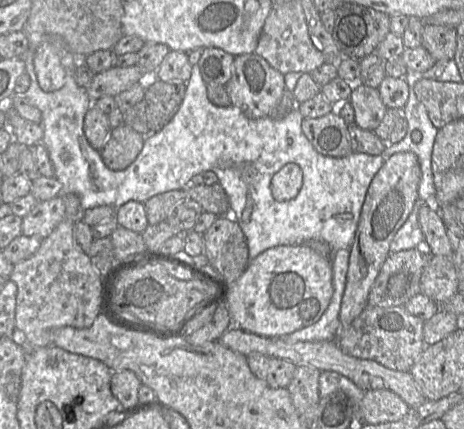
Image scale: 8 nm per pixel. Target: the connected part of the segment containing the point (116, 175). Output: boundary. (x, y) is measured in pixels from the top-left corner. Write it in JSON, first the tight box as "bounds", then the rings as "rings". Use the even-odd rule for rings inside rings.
{"bounds":[17,34,438,344],"rings":[[[30,34],[30,35],[28,35],[28,38],[29,38],[28,50],[26,51],[26,53],[23,55],[22,58],[23,58],[23,61],[25,63],[25,73],[29,77],[30,85],[29,85],[28,90],[25,93],[17,94],[17,95],[23,95],[23,97],[25,99],[27,99],[28,102],[32,106],[36,107],[41,112],[42,121],[40,123],[40,126],[42,127],[42,130],[43,130],[42,144],[47,149],[49,157],[51,159],[51,162],[52,162],[52,165],[54,168],[54,177],[62,185],[61,194],[69,194],[69,193],[76,194],[80,199],[80,204],[82,206],[83,211],[86,209],[90,209],[90,208],[94,208],[94,207],[102,206],[102,205],[110,205],[114,208],[118,208],[119,206],[121,206],[124,203],[131,201],[131,200],[144,203],[149,198],[151,198],[157,194],[167,192],[167,191],[171,191],[171,190],[181,190],[181,189],[189,186],[189,183],[190,183],[193,176],[200,174],[200,173],[203,173],[205,171],[212,171],[217,175],[217,177],[219,179],[219,184],[223,187],[223,189],[227,193],[228,198],[229,198],[229,202],[230,202],[230,211],[232,213],[232,217],[240,225],[240,227],[241,227],[241,229],[242,229],[242,231],[243,231],[243,233],[247,239],[247,246],[248,246],[248,252],[249,252],[249,262],[251,262],[260,253],[262,253],[263,251],[265,251],[269,248],[279,246],[279,245],[288,245],[288,246],[301,245],[303,243],[307,243],[310,240],[323,240],[323,241],[327,242],[333,249],[337,250],[336,256],[335,256],[334,261],[332,263],[333,295],[332,295],[332,298],[330,300],[329,306],[327,307],[327,309],[325,310],[323,315],[320,317],[320,319],[317,322],[315,322],[314,324],[281,337],[285,340],[286,343],[292,344],[292,343],[296,343],[296,342],[300,342],[300,341],[308,341],[308,342],[332,341],[335,338],[336,338],[336,342],[337,342],[337,336],[339,335],[339,326],[340,326],[339,314],[340,314],[340,308],[341,308],[341,301],[342,301],[342,297],[344,294],[345,284],[346,284],[346,276],[347,276],[347,270],[348,270],[348,264],[349,264],[350,248],[351,248],[351,245],[352,245],[353,240],[354,240],[354,236],[355,236],[355,232],[356,232],[356,229],[358,226],[358,221],[360,218],[362,206],[363,206],[363,203],[365,201],[365,197],[366,197],[368,188],[370,186],[370,183],[371,183],[372,179],[374,178],[375,174],[380,170],[380,168],[385,163],[385,161],[395,153],[413,152],[418,157],[418,160],[419,160],[419,164],[420,164],[420,168],[421,168],[421,179],[420,179],[419,186],[418,186],[419,200],[416,202],[415,207],[414,207],[413,211],[411,212],[411,214],[409,215],[406,222],[397,231],[393,240],[391,241],[390,253],[396,253],[399,251],[404,251],[404,250],[409,250],[409,249],[416,249],[416,250],[419,250],[419,251],[424,252],[424,253],[431,253],[430,246],[425,241],[424,234],[423,234],[421,227],[419,225],[418,210],[423,204],[427,204],[429,206],[435,207],[434,198],[435,198],[436,189],[435,189],[435,185],[434,185],[431,160],[432,160],[433,146],[434,146],[436,135],[438,133],[438,129],[433,125],[432,121],[430,120],[430,118],[428,116],[426,107],[424,106],[424,104],[419,100],[419,98],[416,95],[415,84],[417,84],[417,83],[415,81],[417,79],[414,78],[414,70],[408,70],[408,73],[405,76],[405,81],[407,82],[407,84],[409,86],[408,101],[407,101],[406,105],[404,106],[403,112],[402,112],[402,117],[404,117],[408,123],[408,129],[407,129],[407,133],[406,133],[405,137],[400,142],[398,142],[396,144],[387,144],[386,143],[386,147],[385,147],[385,149],[381,155],[369,155],[369,154],[365,154],[365,153],[352,153],[350,155],[343,156],[343,157],[331,157],[331,156],[327,156],[327,155],[323,155],[323,154],[319,153],[313,147],[311,142],[307,139],[307,137],[305,136],[305,134],[303,133],[303,130],[302,130],[302,121],[304,118],[301,115],[301,113],[299,112],[299,110],[297,110],[297,108],[293,109],[284,118],[276,119],[276,118],[271,117],[270,115],[260,117],[260,118],[250,118],[250,117],[246,116],[239,108],[237,108],[235,106],[229,106],[229,107],[216,106],[212,102],[210,102],[210,100],[208,99],[207,84],[203,81],[198,66],[192,65],[193,66],[192,67],[192,74],[191,74],[190,79],[186,82],[185,96],[184,96],[183,102],[182,102],[178,112],[175,114],[175,116],[172,118],[172,120],[164,128],[162,128],[159,132],[155,133],[153,136],[145,139],[144,146],[143,146],[141,152],[139,153],[139,155],[137,156],[135,161],[130,166],[128,166],[124,170],[113,171],[113,170],[109,169],[104,164],[104,162],[102,161],[100,151],[94,149],[89,144],[88,140],[85,137],[84,130],[83,130],[83,122],[84,122],[85,114],[87,113],[87,111],[91,107],[91,99],[87,95],[85,87],[79,86],[75,82],[73,76],[67,76],[66,82],[63,85],[63,87],[57,91],[54,91],[54,92],[44,92],[38,85],[36,75],[35,75],[35,71],[34,71],[34,65],[33,65],[33,56],[34,56],[34,52],[35,52],[36,48],[45,40],[62,40],[62,38],[59,36],[56,36],[56,35],[43,35],[43,34]],[[414,130],[419,130],[419,132],[421,133],[421,140],[419,141],[418,144],[413,144],[411,142],[411,135],[412,135],[412,132]],[[288,163],[295,163],[301,168],[302,173],[303,173],[303,184],[302,184],[302,187],[301,187],[298,195],[294,199],[291,199],[287,202],[279,202],[279,201],[275,200],[275,198],[273,197],[272,192],[271,192],[271,188],[270,188],[270,184],[271,184],[273,176],[285,164],[288,164]]]}

